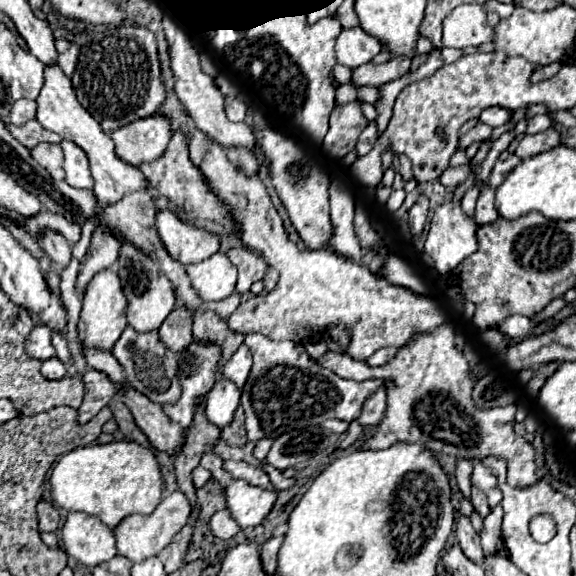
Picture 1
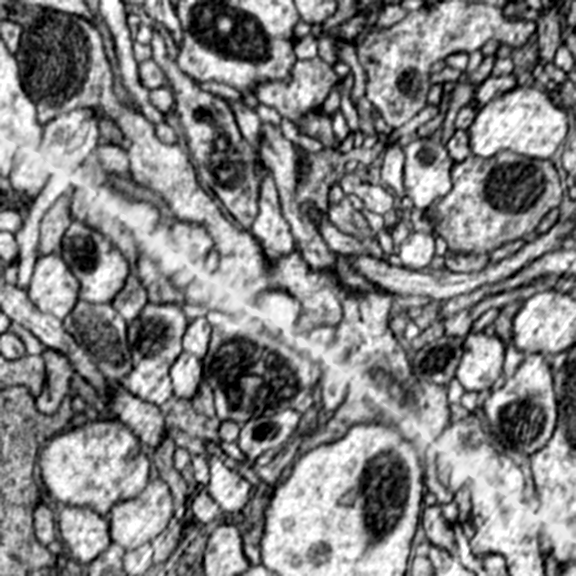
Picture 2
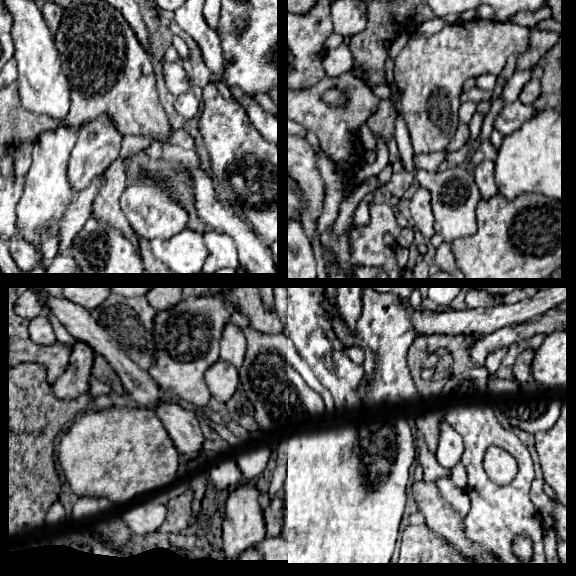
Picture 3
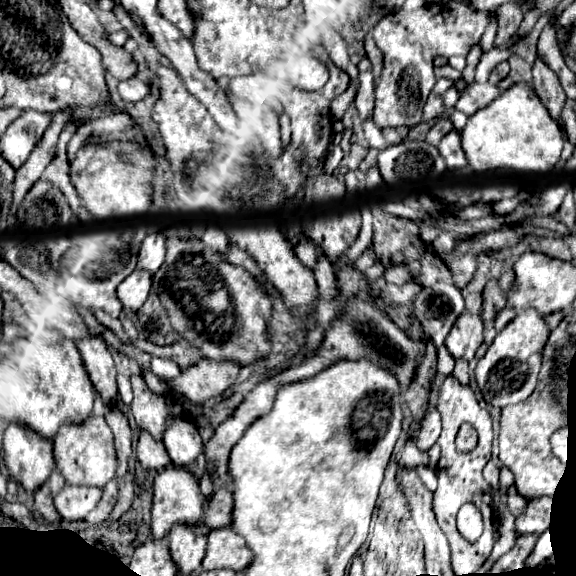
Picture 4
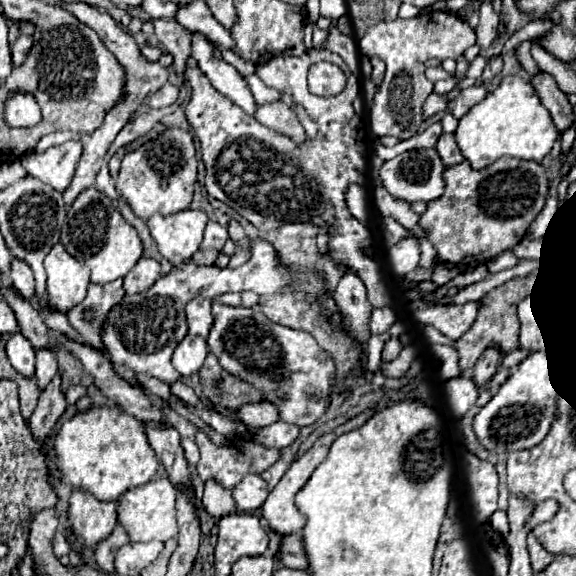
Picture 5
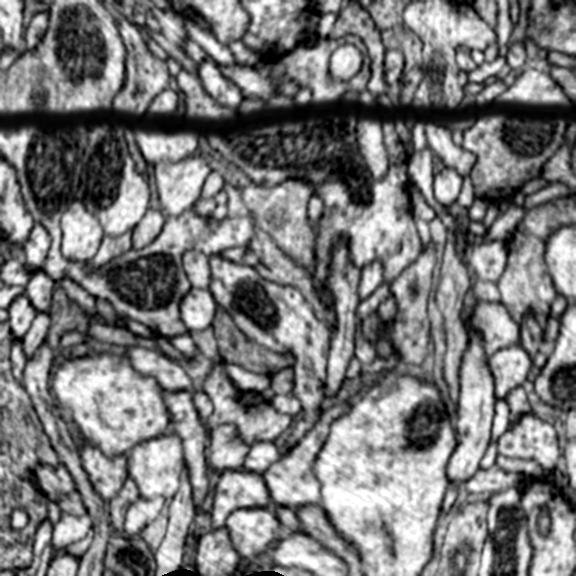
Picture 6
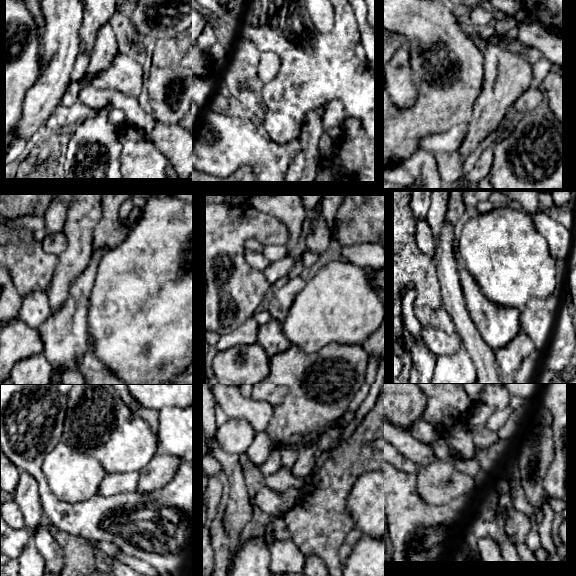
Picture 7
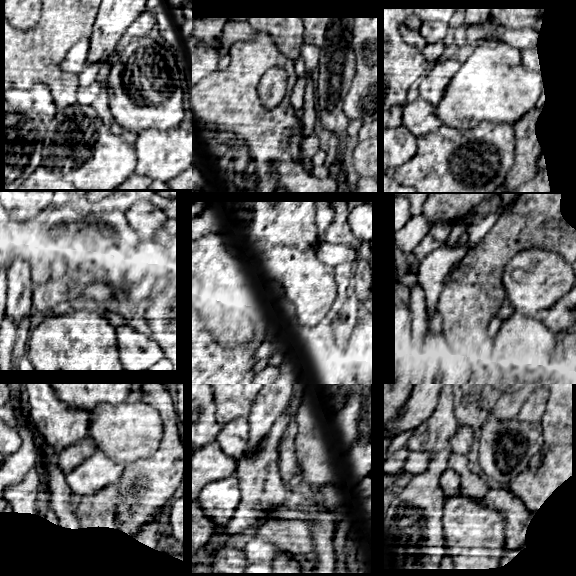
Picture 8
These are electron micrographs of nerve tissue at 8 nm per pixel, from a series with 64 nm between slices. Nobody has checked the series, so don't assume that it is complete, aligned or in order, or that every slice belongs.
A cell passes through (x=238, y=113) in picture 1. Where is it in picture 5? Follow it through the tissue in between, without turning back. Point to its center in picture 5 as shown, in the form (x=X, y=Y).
(x=165, y=98)

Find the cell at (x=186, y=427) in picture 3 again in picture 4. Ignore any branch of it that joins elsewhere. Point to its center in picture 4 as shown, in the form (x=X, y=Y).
(x=99, y=363)

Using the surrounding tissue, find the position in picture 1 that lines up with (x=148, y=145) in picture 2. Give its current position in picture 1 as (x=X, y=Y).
(x=216, y=163)

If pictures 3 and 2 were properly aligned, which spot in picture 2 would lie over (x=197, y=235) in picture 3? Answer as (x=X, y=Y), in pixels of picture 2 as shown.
(x=174, y=226)

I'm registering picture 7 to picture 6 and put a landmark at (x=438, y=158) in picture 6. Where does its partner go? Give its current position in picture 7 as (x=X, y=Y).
(x=223, y=411)

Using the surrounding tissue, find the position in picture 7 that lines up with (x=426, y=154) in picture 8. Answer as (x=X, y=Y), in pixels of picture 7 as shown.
(x=279, y=374)

